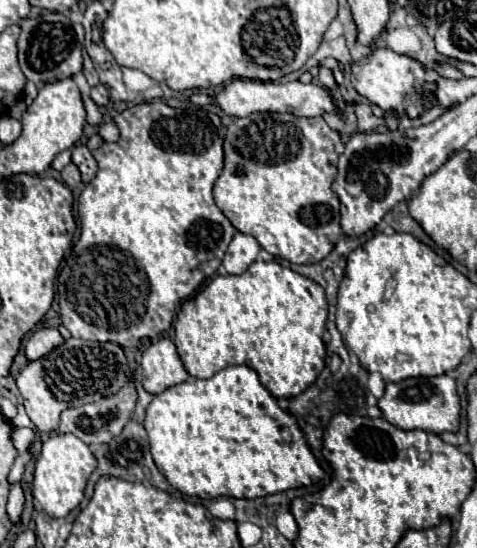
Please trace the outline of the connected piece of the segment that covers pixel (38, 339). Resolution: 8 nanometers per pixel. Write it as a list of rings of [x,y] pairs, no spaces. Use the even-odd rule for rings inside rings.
[[[39,329],[35,331],[27,345],[25,345],[25,351],[27,351],[27,359],[29,361],[35,361],[35,359],[41,359],[43,355],[47,355],[51,349],[55,349],[59,343],[63,343],[65,339],[61,337],[61,333],[57,329]]]

